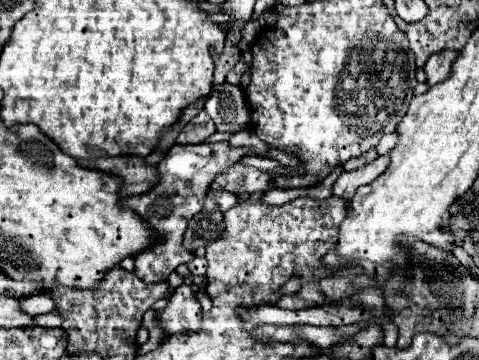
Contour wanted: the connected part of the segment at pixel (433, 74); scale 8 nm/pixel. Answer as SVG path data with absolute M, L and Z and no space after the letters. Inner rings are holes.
M444 50L444 52L436 52L430 56L430 60L424 66L424 70L428 74L428 86L436 86L436 84L444 82L444 78L450 76L452 60L456 60L458 54L460 54L458 50Z

